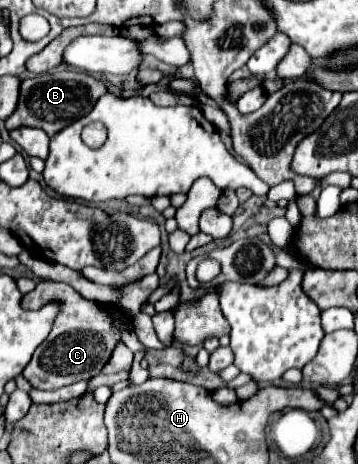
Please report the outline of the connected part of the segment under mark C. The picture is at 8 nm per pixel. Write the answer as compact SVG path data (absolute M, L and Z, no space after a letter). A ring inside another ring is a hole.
M41 279L33 291L23 295L21 305L25 309L29 307L41 307L49 299L61 299L63 309L61 315L57 315L53 323L51 335L37 347L33 353L33 359L23 369L23 377L35 387L35 389L59 389L65 385L71 385L75 381L87 381L101 373L101 369L107 365L107 361L113 355L113 349L117 343L121 343L123 327L131 323L129 315L119 307L107 307L97 301L89 301L83 295L79 295L71 285L59 283L53 279Z

